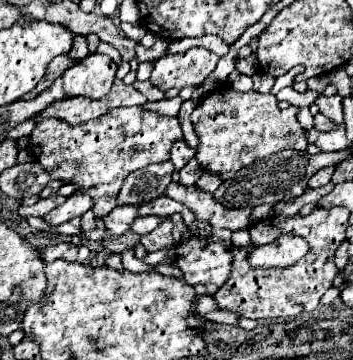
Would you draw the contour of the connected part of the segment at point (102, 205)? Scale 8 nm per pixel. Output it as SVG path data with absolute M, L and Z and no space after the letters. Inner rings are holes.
M135 106L135 108L115 108L107 114L95 118L95 120L89 120L89 122L83 122L79 126L69 126L57 118L45 118L31 132L31 152L35 154L37 162L45 168L45 172L51 178L75 186L75 194L87 192L93 198L91 210L95 212L95 216L99 216L99 220L103 220L103 216L107 216L117 206L115 198L119 194L119 188L121 188L125 176L135 170L147 168L149 164L169 160L171 144L179 138L183 138L183 134L181 134L181 124L177 118L159 116L141 106Z

